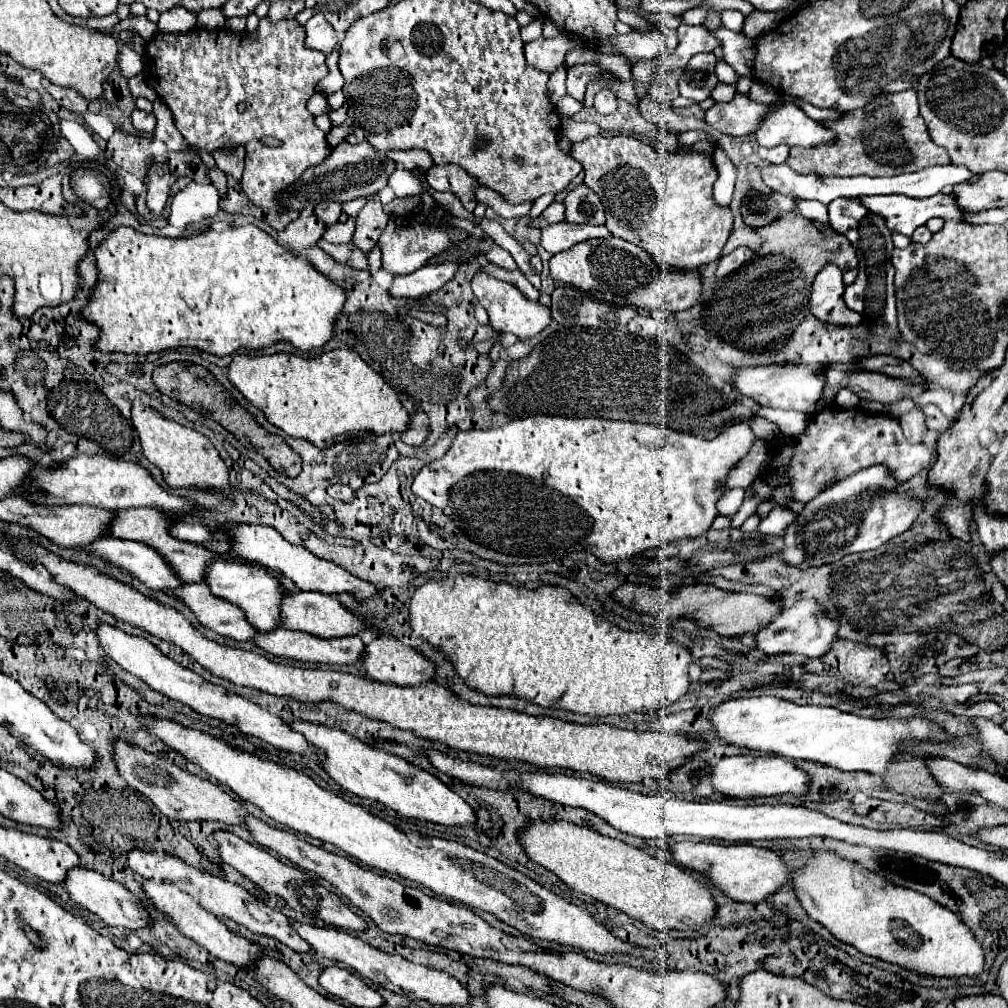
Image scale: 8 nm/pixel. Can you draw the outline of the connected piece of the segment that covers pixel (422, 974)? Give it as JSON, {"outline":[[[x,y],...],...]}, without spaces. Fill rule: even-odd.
{"outline":[[[293,923],[293,927],[309,945],[313,945],[313,951],[319,957],[329,957],[329,959],[341,961],[341,963],[349,965],[351,969],[355,969],[361,977],[365,977],[365,979],[373,981],[375,985],[385,987],[393,993],[409,997],[409,1001],[429,1001],[431,1005],[453,1005],[453,1007],[467,1007],[471,1003],[471,995],[465,989],[465,985],[459,983],[453,975],[449,975],[445,971],[437,971],[437,969],[431,969],[425,965],[411,963],[411,961],[403,959],[401,955],[383,953],[345,931],[319,929],[313,925],[303,925],[303,923]]]}

